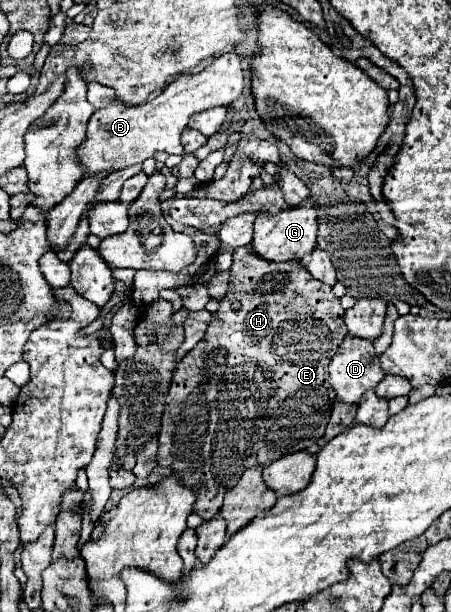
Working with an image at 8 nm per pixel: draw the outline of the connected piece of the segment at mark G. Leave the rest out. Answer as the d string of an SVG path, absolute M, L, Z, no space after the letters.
M307 199L301 207L279 211L277 215L261 213L255 221L255 235L251 249L267 261L301 261L317 247L317 205Z

